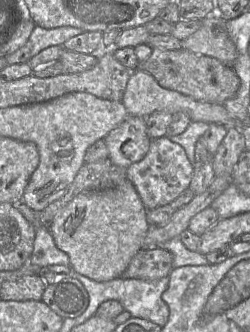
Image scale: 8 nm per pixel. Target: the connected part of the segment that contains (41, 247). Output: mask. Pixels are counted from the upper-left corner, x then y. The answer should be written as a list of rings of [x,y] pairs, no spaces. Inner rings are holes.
[[[35,227],[34,247],[29,264],[40,267],[70,265],[68,255],[57,247],[48,227]]]

